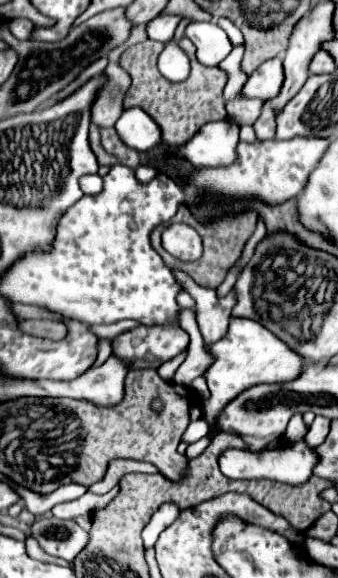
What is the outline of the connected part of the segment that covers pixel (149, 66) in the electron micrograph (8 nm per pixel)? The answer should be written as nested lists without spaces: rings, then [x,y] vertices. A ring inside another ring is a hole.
[[[142,42],[130,46],[120,58],[120,66],[132,76],[132,86],[124,98],[124,106],[144,108],[146,114],[150,114],[150,118],[154,118],[162,130],[162,144],[156,150],[148,150],[148,156],[154,160],[170,156],[170,148],[174,146],[184,146],[184,142],[188,142],[204,124],[226,118],[222,90],[228,82],[228,74],[224,70],[196,64],[196,58],[190,58],[190,76],[184,82],[170,82],[156,68],[156,56],[162,48],[164,44],[160,42]]]

